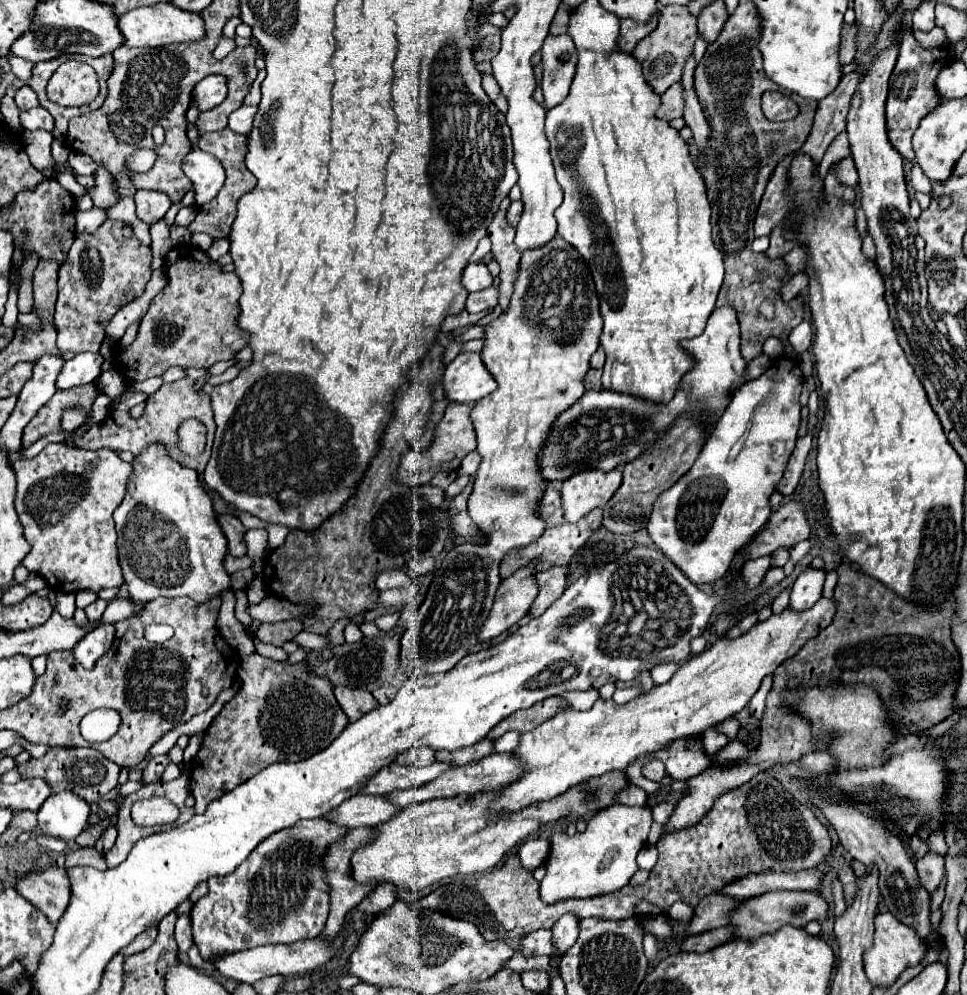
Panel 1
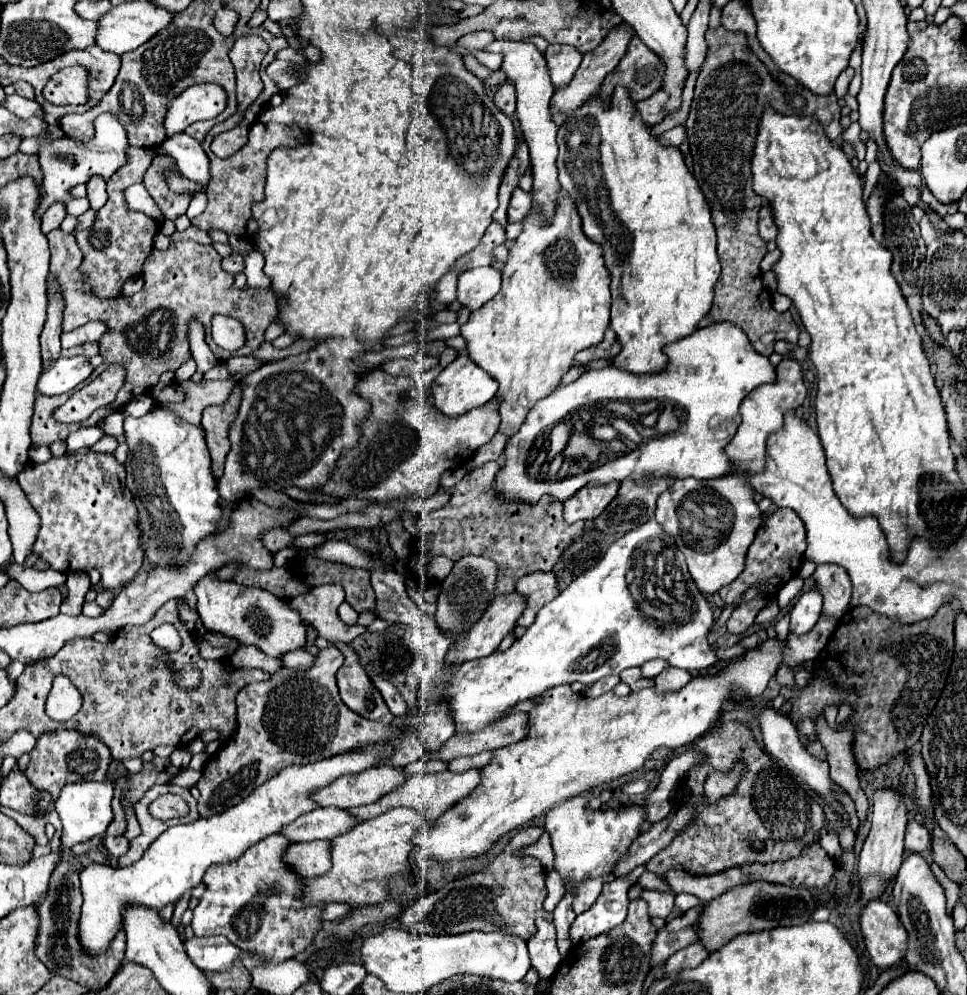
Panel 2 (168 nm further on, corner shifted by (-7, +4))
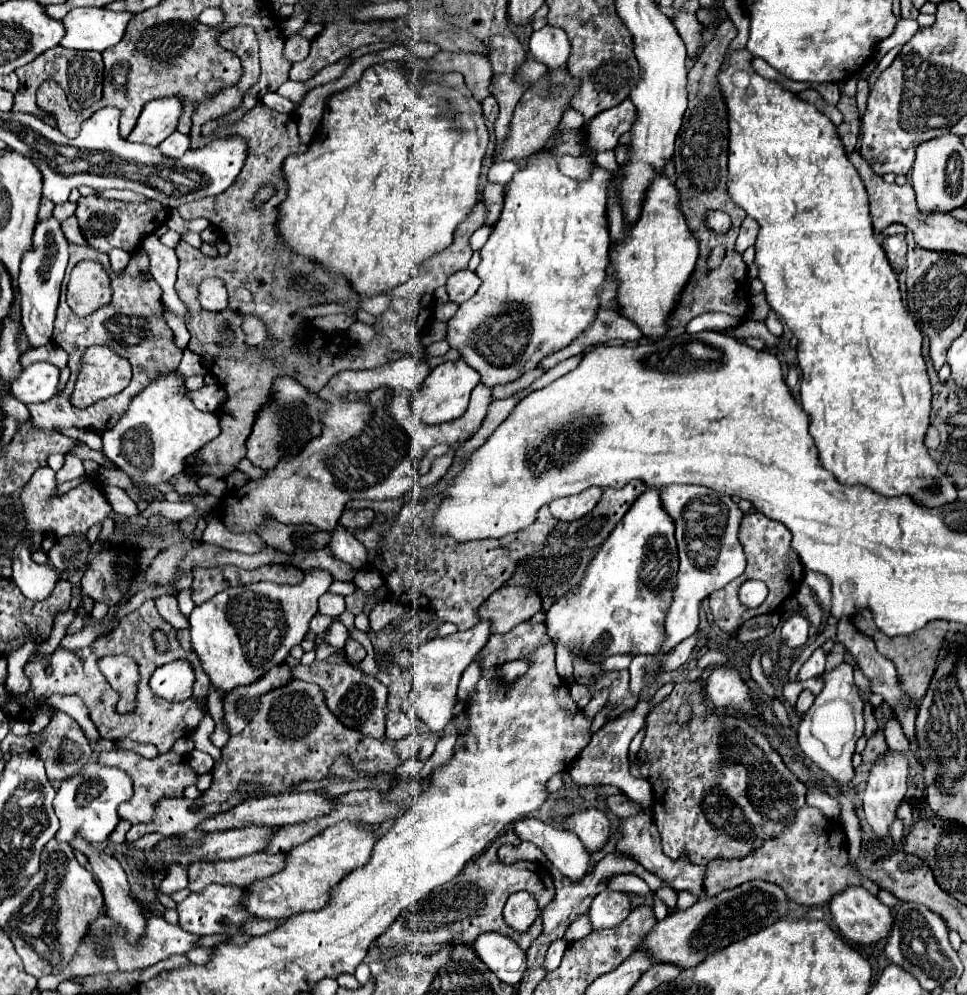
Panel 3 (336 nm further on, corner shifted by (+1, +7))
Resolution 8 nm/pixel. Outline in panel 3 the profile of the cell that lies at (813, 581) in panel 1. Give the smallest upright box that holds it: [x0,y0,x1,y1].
[782,612,808,648]

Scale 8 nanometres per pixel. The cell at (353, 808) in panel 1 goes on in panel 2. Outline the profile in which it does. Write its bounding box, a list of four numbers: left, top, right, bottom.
[280,807,358,843]

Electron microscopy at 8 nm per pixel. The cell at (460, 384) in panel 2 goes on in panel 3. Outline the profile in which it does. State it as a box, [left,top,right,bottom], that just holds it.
[412,358,480,424]

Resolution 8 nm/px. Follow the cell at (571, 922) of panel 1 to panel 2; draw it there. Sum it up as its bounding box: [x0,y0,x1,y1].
[572,877,604,915]

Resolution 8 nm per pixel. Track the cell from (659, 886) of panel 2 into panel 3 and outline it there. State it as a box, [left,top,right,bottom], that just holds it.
[656,886,676,908]

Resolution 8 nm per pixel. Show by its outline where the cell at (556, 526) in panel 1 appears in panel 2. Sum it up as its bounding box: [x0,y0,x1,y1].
[414,461,584,605]

